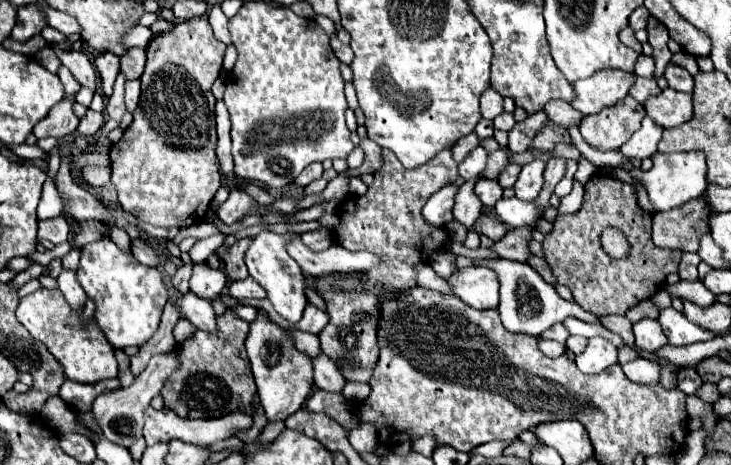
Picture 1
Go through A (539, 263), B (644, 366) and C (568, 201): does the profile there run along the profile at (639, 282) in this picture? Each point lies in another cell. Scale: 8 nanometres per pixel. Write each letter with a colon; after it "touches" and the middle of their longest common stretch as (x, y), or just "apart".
A: touches (551, 270)
B: apart
C: touches (579, 208)

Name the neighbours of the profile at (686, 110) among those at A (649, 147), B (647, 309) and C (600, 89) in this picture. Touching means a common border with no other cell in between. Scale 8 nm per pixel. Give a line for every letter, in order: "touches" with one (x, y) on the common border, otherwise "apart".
A: touches (655, 121)
B: apart
C: apart

